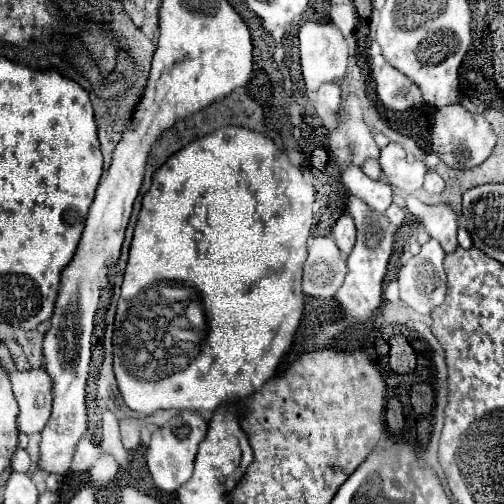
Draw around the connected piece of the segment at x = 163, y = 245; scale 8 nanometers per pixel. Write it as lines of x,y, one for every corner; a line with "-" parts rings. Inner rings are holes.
224,126
202,138
194,138
190,144
186,144
182,150
172,154
156,170
152,178
152,186
142,198
142,210
134,226
130,260
124,272
122,294
118,300
118,310
114,320
114,374
118,380
118,388
122,392
122,398
132,410
140,414
154,414
160,408
164,410
188,408
198,412
214,412
222,402
236,402
244,396
258,392
264,386
264,382
274,376
276,366
292,346
292,338
304,310
304,294
300,288
300,280
302,280
302,266
306,260
306,242
314,224
312,202
314,202
314,188
312,184
306,182
302,172
290,164
288,156
268,136
252,132
248,128
-
176,302
186,306
180,306
178,310
170,310
172,306
168,304
176,304
-
192,304
198,304
196,308
200,310
200,316
202,316
200,320
188,320
190,308
194,308
-
168,334
172,336
174,342
188,342
194,346
168,344

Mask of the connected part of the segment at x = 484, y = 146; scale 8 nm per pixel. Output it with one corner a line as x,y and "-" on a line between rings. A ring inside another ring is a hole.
448,104
436,110
432,126
432,150
450,168
474,168
482,164
496,144
496,136
484,118
484,114
474,114
462,104

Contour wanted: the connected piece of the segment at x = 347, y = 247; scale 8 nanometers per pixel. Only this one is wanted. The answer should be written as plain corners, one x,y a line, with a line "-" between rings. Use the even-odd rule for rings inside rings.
344,212
332,228
332,236
344,254
350,254
356,242
356,224
350,212

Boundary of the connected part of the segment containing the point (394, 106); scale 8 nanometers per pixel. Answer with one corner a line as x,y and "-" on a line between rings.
384,64
376,76
376,94
378,100
390,108
390,110
406,110
412,106
422,104
420,90
416,90
416,84
408,80
402,72
398,72
394,66

